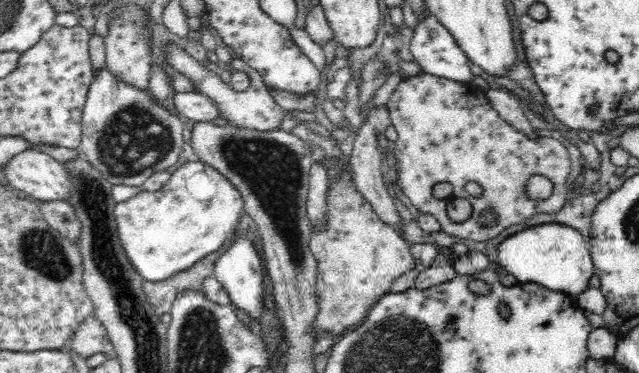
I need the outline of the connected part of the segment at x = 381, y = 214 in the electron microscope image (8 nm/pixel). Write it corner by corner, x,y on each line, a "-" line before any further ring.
380,106
370,110
366,122
358,128
354,142
354,149
349,159
350,166
352,167
352,179
355,183
357,191
368,200
369,204
373,207
376,215
386,224
389,224
394,229
398,228
401,223
401,216
395,208
394,199
388,193
388,189
384,186
384,178
382,177
382,152
381,148
378,149
378,136
385,134
386,128
392,124
390,119
390,109
388,106

